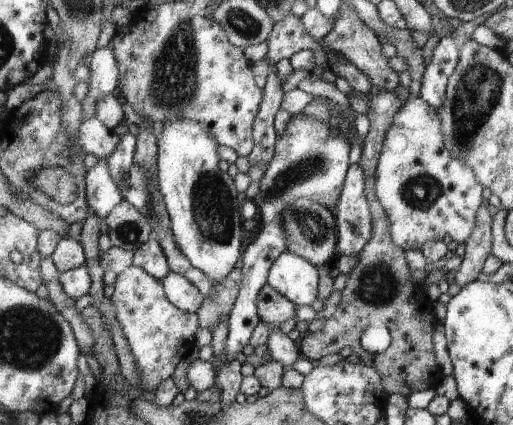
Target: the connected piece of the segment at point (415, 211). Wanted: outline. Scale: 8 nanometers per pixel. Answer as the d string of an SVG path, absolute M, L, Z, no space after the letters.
M420 96L404 101L401 110L396 112L394 119L392 120L392 126L388 128L388 132L384 136L384 143L381 149L381 154L377 163L377 170L375 173L375 192L380 205L384 208L386 216L388 216L388 222L390 222L390 236L392 236L392 242L398 244L405 252L408 250L421 250L428 240L443 240L445 236L452 237L452 241L465 242L470 236L472 236L472 230L476 226L476 214L478 214L478 208L482 206L484 187L476 179L472 168L469 168L456 156L452 156L449 150L446 149L444 144L444 138L442 136L442 128L438 111L436 108L432 108L430 104L426 103L426 100L422 100Z

